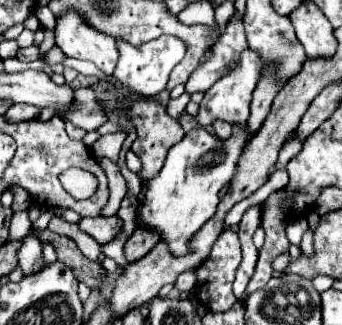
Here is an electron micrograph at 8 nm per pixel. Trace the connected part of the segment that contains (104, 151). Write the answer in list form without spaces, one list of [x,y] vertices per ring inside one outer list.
[[[121,131],[101,135],[101,137],[93,143],[91,151],[93,151],[93,155],[95,155],[97,159],[107,157],[107,159],[111,159],[111,161],[117,161],[119,151],[121,151],[121,147],[123,147],[125,139],[127,139],[127,135],[125,135],[125,133],[121,133]]]

